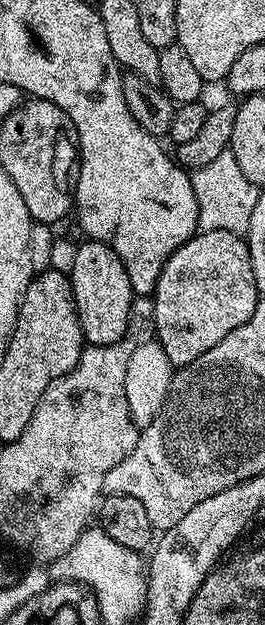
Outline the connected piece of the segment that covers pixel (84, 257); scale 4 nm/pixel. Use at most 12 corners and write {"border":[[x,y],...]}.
{"border":[[90,238],[69,275],[83,338],[115,344],[127,332],[129,274]]}

